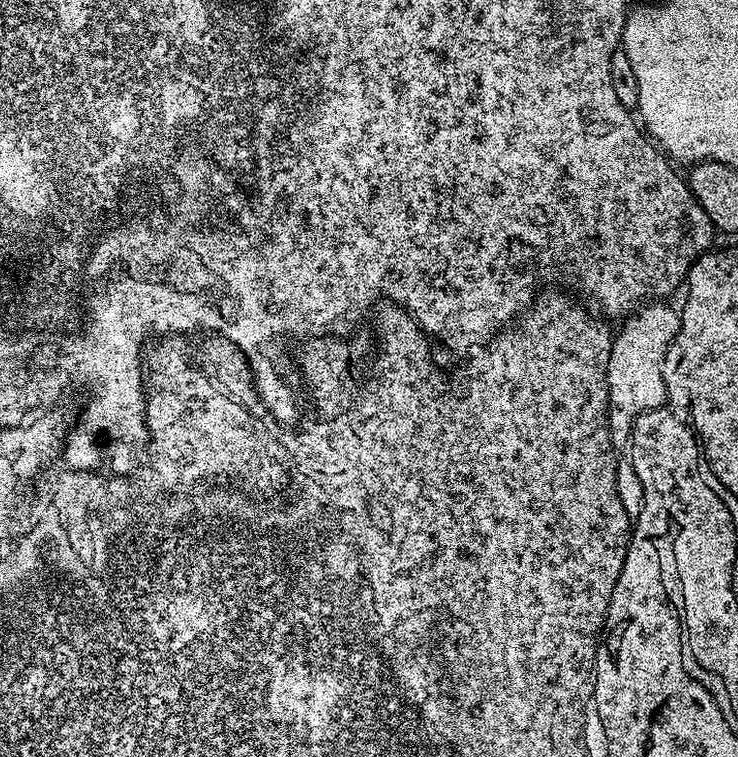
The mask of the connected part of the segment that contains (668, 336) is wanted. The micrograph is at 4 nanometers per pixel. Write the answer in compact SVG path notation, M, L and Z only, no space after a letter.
M648 302L631 313L623 324L624 329L615 333L608 363L608 428L612 431L612 446L620 454L629 451L632 426L636 419L653 412L655 408L661 408L668 398L668 387L664 381L664 355L680 332L680 312L672 309L668 302Z

